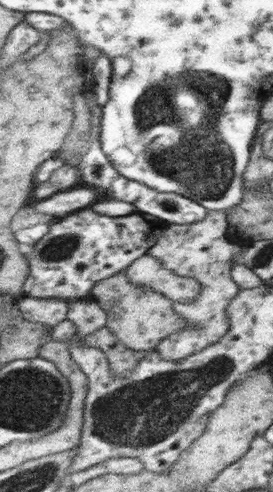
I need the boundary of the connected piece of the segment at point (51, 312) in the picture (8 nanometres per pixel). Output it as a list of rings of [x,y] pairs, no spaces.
[[[24,296],[20,305],[31,321],[57,327],[69,320],[70,303],[63,299],[35,299]]]

